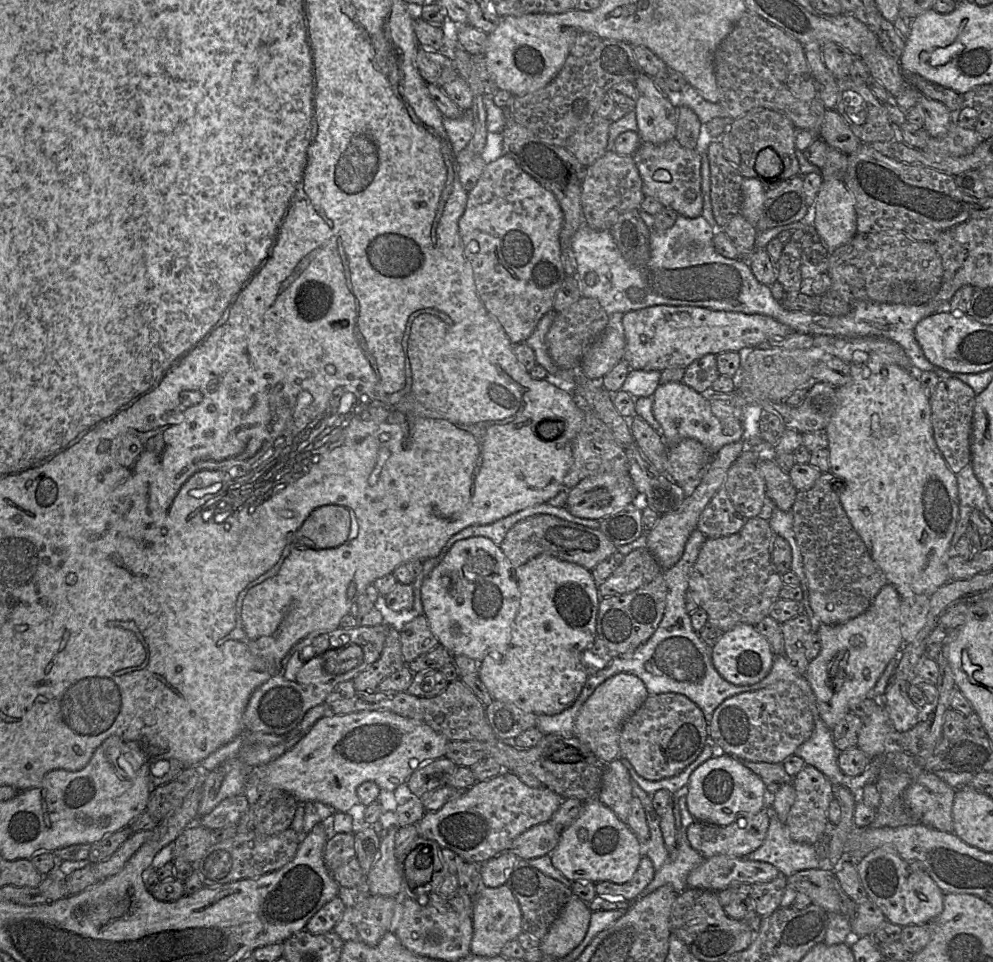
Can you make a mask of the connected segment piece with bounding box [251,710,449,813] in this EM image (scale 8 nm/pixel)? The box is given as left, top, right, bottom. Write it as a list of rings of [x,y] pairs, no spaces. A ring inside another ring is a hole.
[[[389,710],[359,711],[336,715],[328,713],[319,719],[295,747],[269,763],[253,767],[251,784],[263,791],[282,789],[291,793],[300,804],[318,801],[331,806],[336,812],[348,811],[360,800],[358,787],[366,782],[375,782],[382,790],[393,792],[406,784],[410,775],[429,761],[445,756],[449,740],[430,726]]]

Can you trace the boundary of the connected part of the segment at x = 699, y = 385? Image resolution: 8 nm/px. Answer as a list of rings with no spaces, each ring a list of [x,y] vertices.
[[[706,355],[692,363],[684,371],[682,383],[695,392],[707,396],[713,382],[720,376],[716,355]]]

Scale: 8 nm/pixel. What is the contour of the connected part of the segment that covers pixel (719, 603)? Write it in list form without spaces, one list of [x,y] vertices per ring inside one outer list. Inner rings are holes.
[[[759,517],[745,521],[742,529],[731,536],[707,538],[703,543],[698,558],[689,575],[689,591],[698,606],[708,615],[721,631],[725,632],[739,624],[756,625],[769,615],[773,604],[779,599],[784,586],[782,576],[775,570],[771,562],[772,543],[777,537],[769,522]]]

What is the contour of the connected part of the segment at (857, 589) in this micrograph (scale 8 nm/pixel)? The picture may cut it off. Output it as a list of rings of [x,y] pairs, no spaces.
[[[831,472],[822,473],[812,488],[798,491],[791,509],[793,530],[808,581],[810,606],[816,618],[826,625],[843,624],[862,615],[880,590],[888,584],[840,503],[838,491],[842,488],[838,488],[838,483]]]

